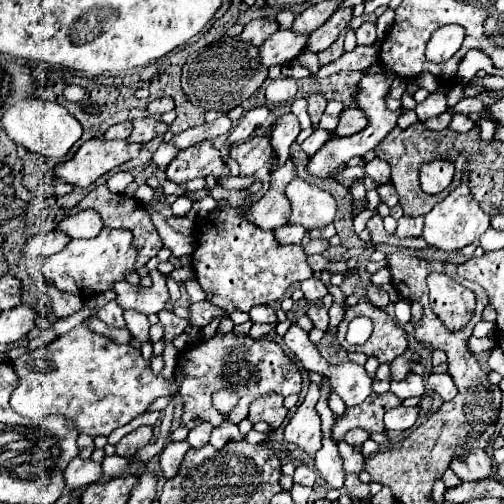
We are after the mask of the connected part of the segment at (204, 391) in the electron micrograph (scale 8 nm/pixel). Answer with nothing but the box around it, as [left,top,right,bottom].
[174,331,302,429]

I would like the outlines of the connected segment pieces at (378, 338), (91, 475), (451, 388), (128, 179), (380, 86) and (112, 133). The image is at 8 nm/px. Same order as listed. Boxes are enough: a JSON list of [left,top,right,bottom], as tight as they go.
[[338,307,408,363],[64,457,102,491],[426,373,456,401],[106,171,134,193],[306,69,400,177],[102,121,132,139]]

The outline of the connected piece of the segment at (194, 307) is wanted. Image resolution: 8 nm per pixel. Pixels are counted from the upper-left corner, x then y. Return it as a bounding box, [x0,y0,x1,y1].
[190,301,224,327]

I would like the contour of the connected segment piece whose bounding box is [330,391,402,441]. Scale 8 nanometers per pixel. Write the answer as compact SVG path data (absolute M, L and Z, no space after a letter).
M388 391L382 395L372 393L364 403L356 405L356 407L346 407L344 415L334 419L332 433L330 433L332 441L344 441L346 433L356 427L368 431L370 435L382 433L384 431L384 423L382 423L384 413L392 407L398 407L398 405L402 405L402 399Z

